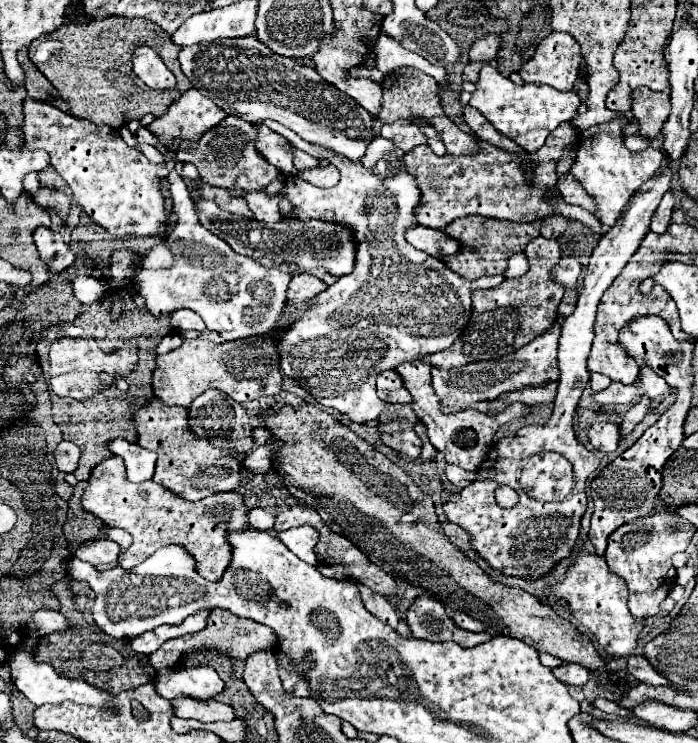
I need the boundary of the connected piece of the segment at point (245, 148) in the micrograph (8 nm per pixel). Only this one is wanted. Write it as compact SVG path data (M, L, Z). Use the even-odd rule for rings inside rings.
M228 116L216 128L206 132L198 142L182 140L176 150L176 160L192 162L198 168L200 180L210 186L234 188L244 192L264 190L272 180L280 176L280 170L258 156L254 138L256 138L256 130L250 122L240 120L236 116Z

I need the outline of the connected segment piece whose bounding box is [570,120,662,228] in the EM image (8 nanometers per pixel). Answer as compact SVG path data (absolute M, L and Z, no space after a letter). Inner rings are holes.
M614 120L608 124L592 126L580 134L580 143L577 155L570 172L584 186L584 190L598 202L598 218L600 222L610 228L618 220L624 204L630 200L630 196L654 174L662 168L662 152L654 148L646 148L644 152L630 152L624 146L622 136L622 122ZM580 159L580 177L578 177L578 163Z

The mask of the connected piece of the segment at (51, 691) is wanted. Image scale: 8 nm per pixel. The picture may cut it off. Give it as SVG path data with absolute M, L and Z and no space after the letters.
M18 648L10 658L10 668L12 668L12 684L16 690L20 690L32 704L42 706L42 704L62 704L62 702L76 702L76 704L88 704L88 706L104 706L110 708L108 702L112 698L110 692L98 690L96 686L86 684L84 680L70 680L64 676L58 676L56 670L46 664L46 662L34 662L32 654L26 652L24 648Z

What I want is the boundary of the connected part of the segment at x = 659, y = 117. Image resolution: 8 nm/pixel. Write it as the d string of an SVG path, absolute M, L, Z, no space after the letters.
M642 86L632 90L631 98L631 111L640 124L640 134L654 140L660 134L664 120L668 118L670 96Z

